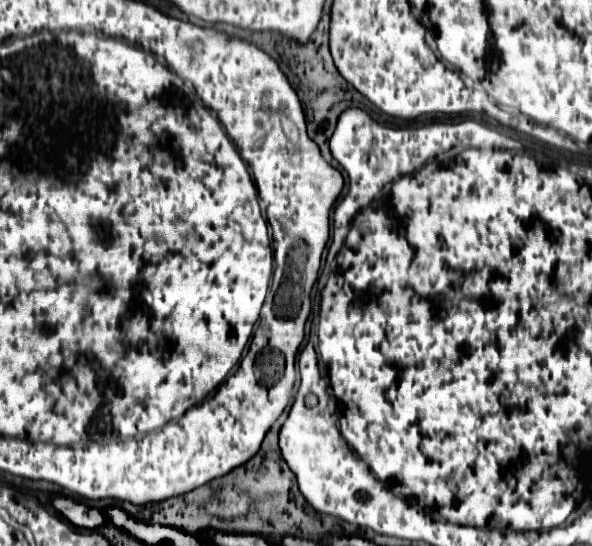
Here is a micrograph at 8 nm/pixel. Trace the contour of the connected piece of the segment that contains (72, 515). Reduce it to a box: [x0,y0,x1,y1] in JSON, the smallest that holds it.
[52,497,106,529]

